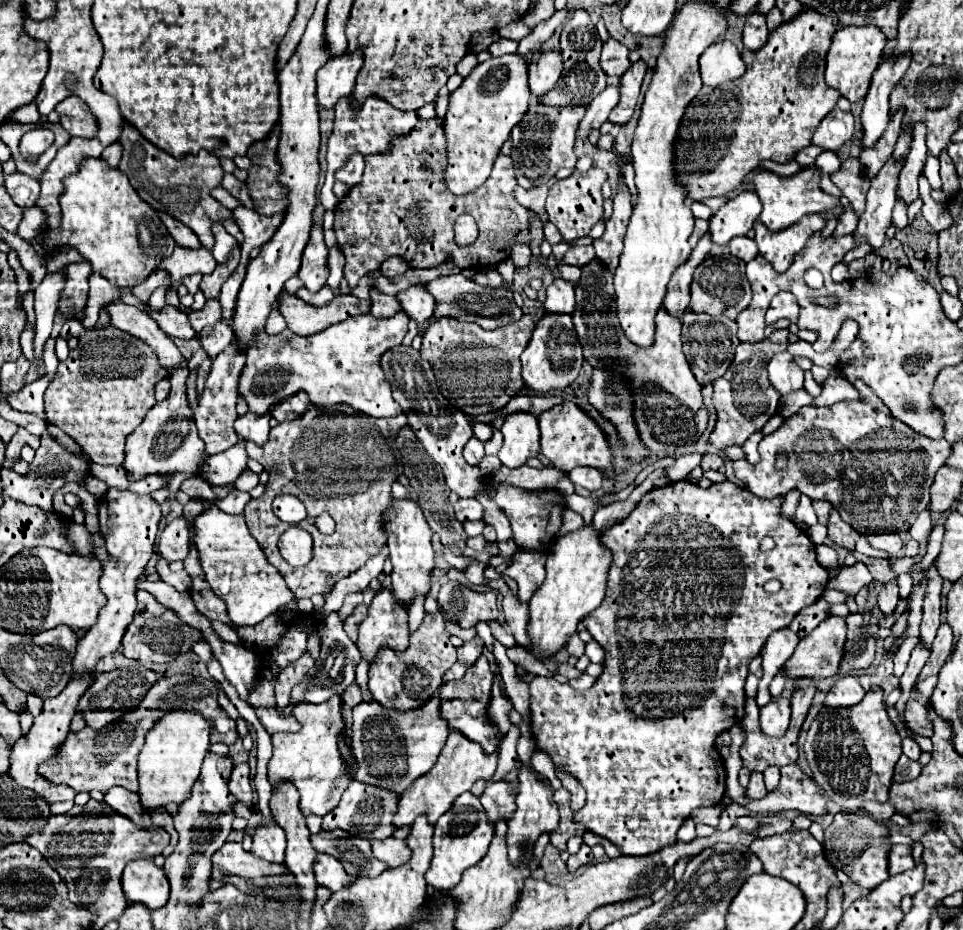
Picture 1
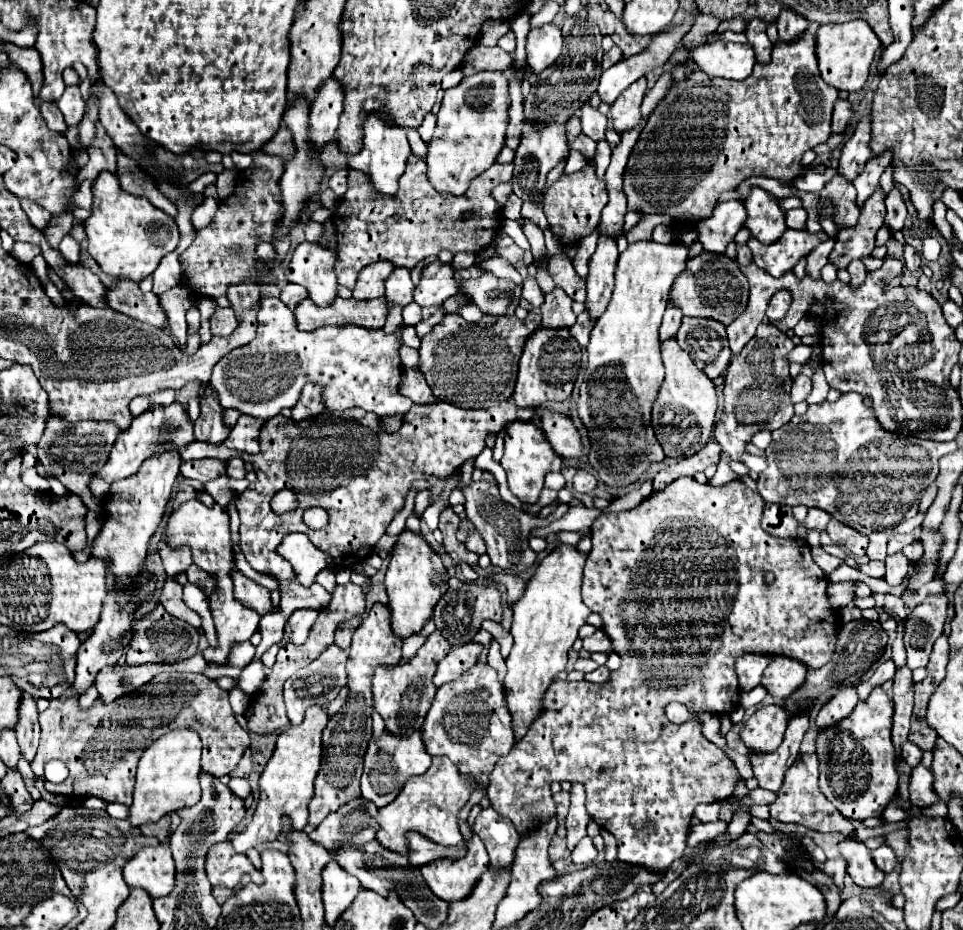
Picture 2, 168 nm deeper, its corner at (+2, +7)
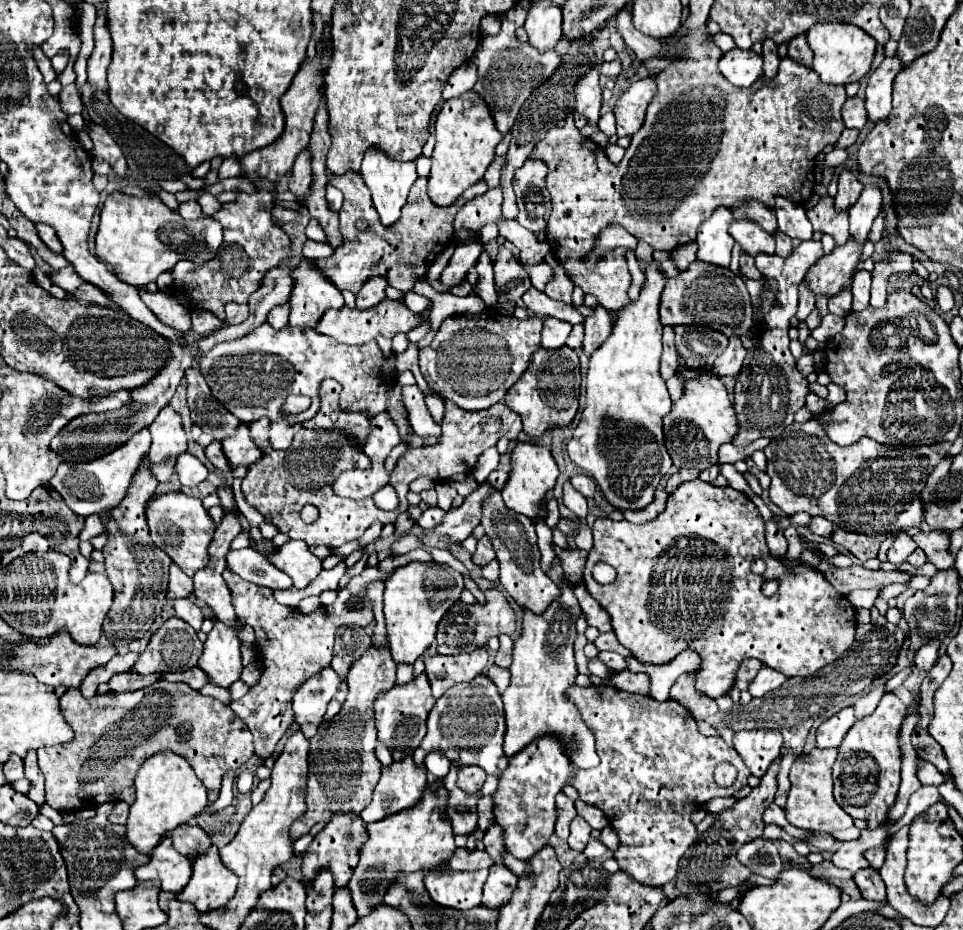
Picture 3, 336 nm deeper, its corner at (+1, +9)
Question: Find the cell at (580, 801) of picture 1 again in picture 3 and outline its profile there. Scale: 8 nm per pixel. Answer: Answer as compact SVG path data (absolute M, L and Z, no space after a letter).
M578 815L574 821L572 821L572 827L570 827L570 837L568 837L568 845L570 849L574 851L584 851L588 839L590 839L590 825Z

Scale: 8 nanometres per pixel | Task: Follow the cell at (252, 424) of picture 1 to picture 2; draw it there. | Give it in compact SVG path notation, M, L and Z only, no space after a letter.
M241 415L231 429L231 437L227 437L225 445L233 449L241 449L247 453L259 453L259 431L263 427L263 419Z

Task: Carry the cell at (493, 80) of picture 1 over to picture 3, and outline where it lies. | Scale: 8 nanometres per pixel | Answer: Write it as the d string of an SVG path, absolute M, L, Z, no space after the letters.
M474 91L464 93L458 99L444 103L436 119L436 147L432 155L432 171L428 177L428 197L438 207L452 205L468 187L478 183L488 165L494 161L496 145L500 143L500 131L488 115L488 107Z

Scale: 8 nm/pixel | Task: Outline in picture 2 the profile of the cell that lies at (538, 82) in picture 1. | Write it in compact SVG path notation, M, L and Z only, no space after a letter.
M555 23L531 29L527 35L527 67L539 75L559 59L561 49L561 29Z

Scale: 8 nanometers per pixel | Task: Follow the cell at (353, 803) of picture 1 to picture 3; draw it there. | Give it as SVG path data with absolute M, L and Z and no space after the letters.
M334 815L332 821L326 825L326 829L322 829L314 841L308 845L306 853L304 853L304 861L302 861L302 875L304 875L304 883L312 885L316 875L322 869L332 871L334 875L334 887L342 889L348 885L354 867L358 865L358 851L356 847L360 847L360 843L364 843L364 821L356 819L356 815Z

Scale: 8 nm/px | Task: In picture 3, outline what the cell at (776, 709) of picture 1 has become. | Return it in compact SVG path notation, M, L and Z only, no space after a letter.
M740 731L734 735L734 749L752 775L762 777L780 755L782 739L778 731Z

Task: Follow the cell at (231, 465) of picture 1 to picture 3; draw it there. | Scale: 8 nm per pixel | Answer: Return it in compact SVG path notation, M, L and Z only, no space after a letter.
M184 453L184 455L178 457L176 473L180 477L182 487L196 487L198 483L202 483L208 477L208 469L204 467L204 463L198 461L190 453Z

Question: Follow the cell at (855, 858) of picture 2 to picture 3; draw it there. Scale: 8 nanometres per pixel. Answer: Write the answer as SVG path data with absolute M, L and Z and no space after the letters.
M862 869L854 875L854 881L860 889L862 899L868 901L886 901L886 887L876 869Z

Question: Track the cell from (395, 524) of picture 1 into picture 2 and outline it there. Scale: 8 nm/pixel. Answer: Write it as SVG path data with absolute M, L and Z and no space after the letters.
M403 529L393 551L391 561L385 573L385 587L391 607L391 625L395 633L405 639L411 633L419 633L427 617L431 615L435 603L447 589L447 573L441 563L439 553L427 543L423 535L417 535L409 529Z

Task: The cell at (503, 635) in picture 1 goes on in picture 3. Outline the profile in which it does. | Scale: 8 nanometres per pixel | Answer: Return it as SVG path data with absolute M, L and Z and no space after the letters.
M500 635L498 639L500 639L500 649L498 649L498 653L496 653L496 661L494 661L494 663L496 663L498 667L502 667L502 669L508 669L508 667L512 665L512 647L514 647L512 637Z

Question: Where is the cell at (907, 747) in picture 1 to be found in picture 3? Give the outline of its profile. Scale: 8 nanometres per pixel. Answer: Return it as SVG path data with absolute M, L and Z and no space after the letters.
M918 759L918 779L922 785L934 785L934 787L940 787L946 777L936 771L936 767L932 767L932 763L924 763L924 759Z

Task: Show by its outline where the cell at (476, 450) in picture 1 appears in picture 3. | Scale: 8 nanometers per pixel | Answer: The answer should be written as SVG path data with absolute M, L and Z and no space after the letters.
M437 483L435 486L437 492L437 503L436 507L448 511L450 505L452 505L452 499L458 495L458 492L453 487L445 483Z

